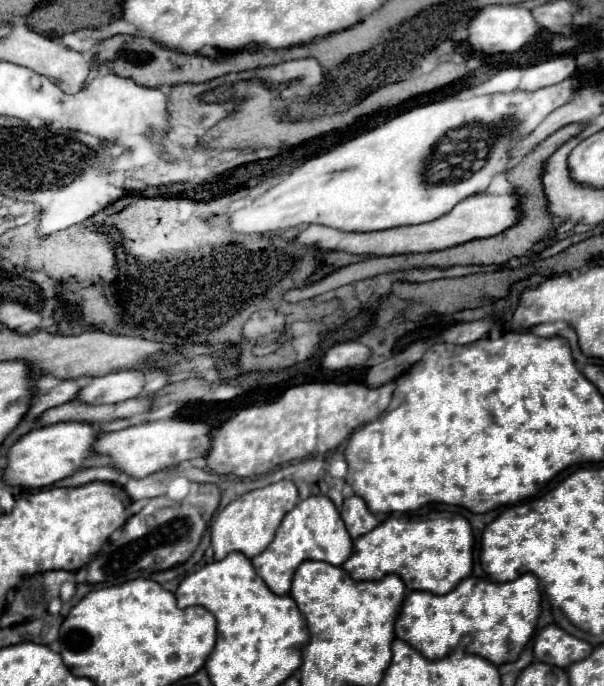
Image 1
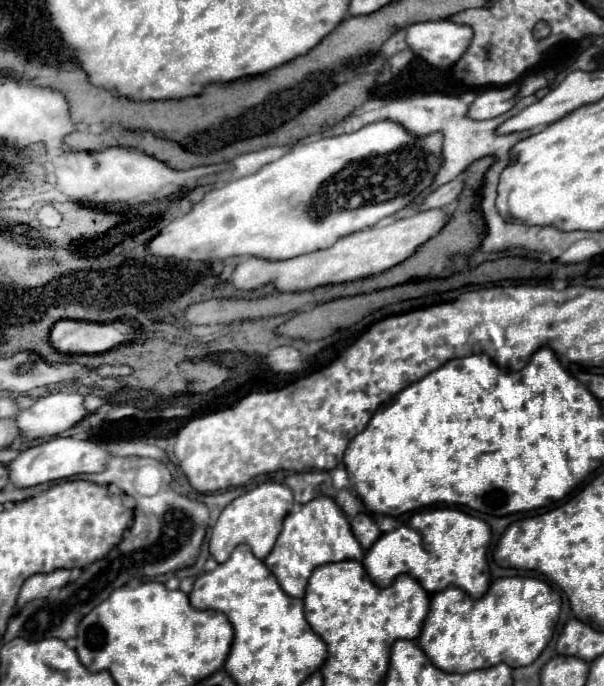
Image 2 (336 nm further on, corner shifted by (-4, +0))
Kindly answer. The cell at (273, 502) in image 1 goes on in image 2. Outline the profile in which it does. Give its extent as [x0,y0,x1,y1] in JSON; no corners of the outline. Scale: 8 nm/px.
[210,482,294,562]

